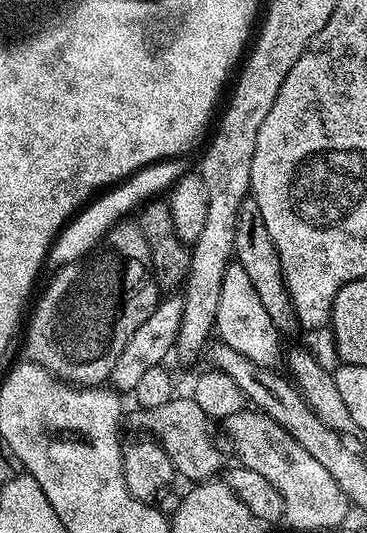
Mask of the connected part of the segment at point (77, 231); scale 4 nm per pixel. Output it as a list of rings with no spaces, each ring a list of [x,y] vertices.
[[[176,158],[173,160],[165,160],[163,162],[153,162],[152,164],[145,166],[143,169],[136,171],[128,179],[123,180],[121,183],[117,183],[116,186],[111,187],[108,191],[101,193],[98,197],[95,197],[88,205],[85,205],[60,231],[57,235],[55,242],[52,243],[52,249],[48,251],[46,259],[47,265],[52,268],[59,268],[76,262],[80,258],[85,258],[86,255],[93,253],[97,249],[97,246],[103,241],[105,234],[109,232],[118,223],[123,221],[129,214],[132,213],[145,202],[151,201],[154,197],[157,197],[160,192],[165,193],[182,175],[189,173],[190,166],[184,161],[184,158]]]

